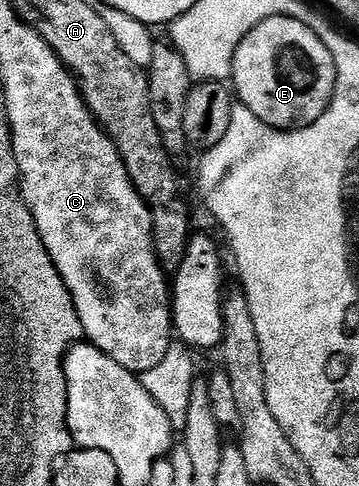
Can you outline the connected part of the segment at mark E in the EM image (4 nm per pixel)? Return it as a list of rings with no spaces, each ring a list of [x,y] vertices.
[[[269,16],[241,40],[231,65],[230,81],[238,101],[257,120],[275,130],[300,130],[316,122],[331,105],[335,61],[313,27],[289,16]]]

